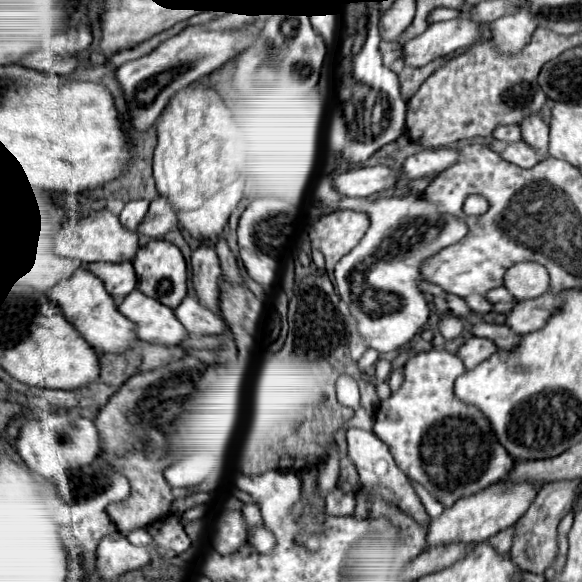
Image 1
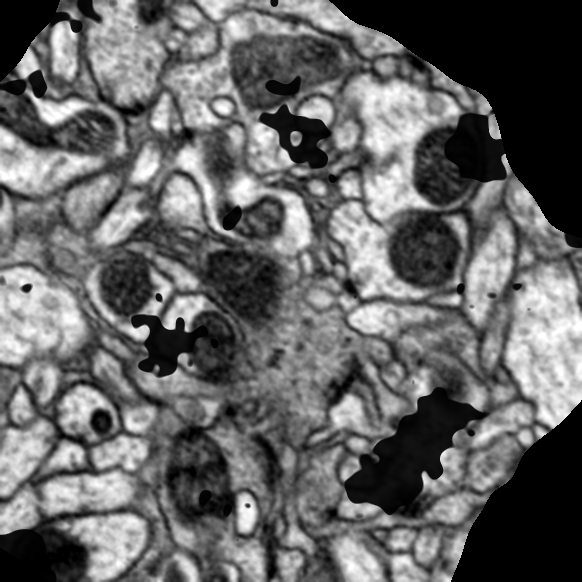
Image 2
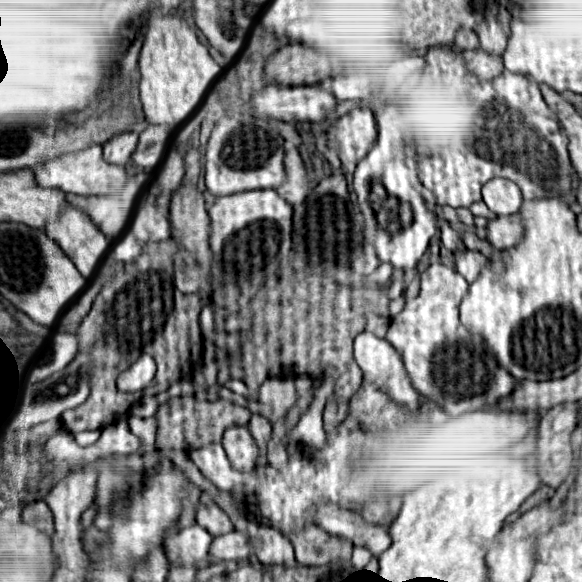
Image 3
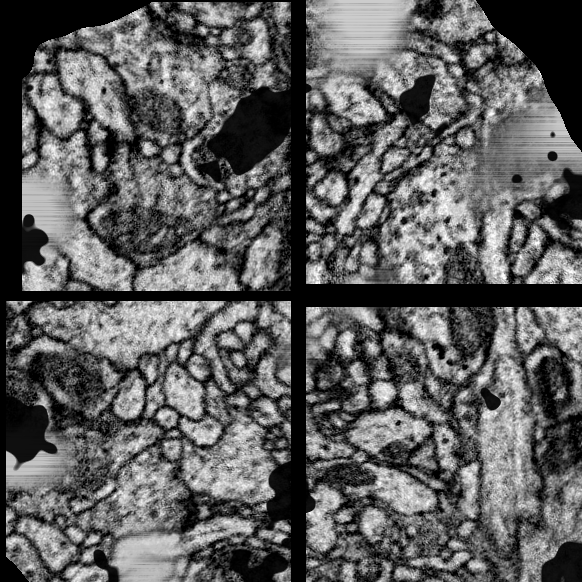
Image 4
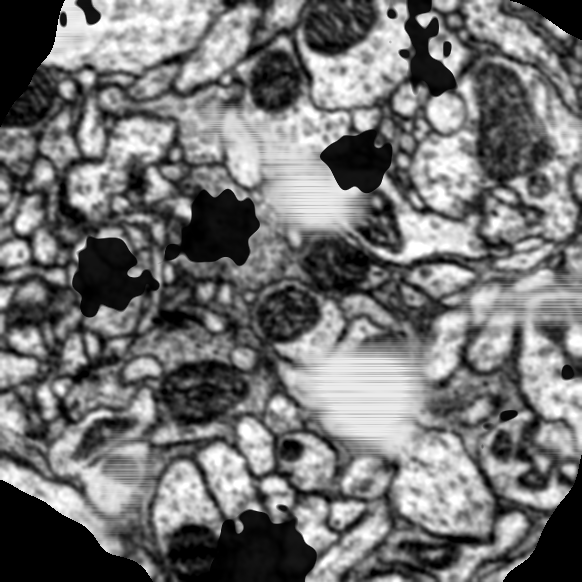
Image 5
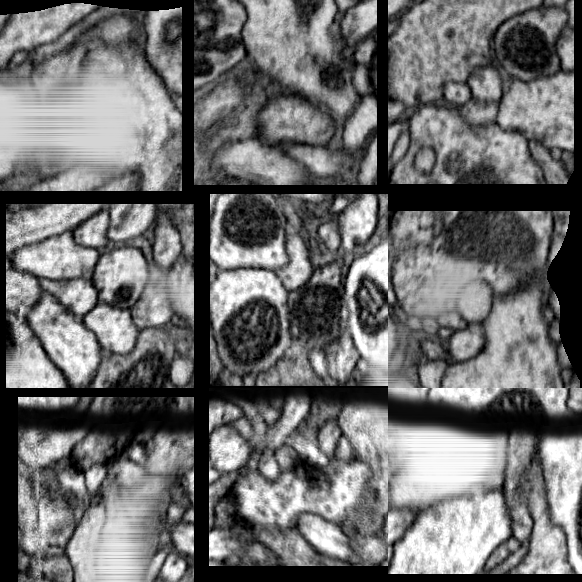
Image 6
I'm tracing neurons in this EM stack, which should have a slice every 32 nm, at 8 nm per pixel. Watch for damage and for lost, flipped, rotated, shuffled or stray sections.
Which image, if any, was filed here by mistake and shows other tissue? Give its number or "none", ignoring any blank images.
4

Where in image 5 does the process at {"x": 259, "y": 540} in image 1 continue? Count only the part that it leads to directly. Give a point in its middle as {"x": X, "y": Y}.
{"x": 120, "y": 204}

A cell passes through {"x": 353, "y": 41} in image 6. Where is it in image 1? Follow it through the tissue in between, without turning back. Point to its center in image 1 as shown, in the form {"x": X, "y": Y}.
{"x": 445, "y": 38}

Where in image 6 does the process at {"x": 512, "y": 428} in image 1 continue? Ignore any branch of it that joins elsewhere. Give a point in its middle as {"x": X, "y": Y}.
{"x": 499, "y": 402}

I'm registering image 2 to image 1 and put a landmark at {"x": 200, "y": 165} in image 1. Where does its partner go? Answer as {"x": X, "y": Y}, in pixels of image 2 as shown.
{"x": 25, "y": 315}

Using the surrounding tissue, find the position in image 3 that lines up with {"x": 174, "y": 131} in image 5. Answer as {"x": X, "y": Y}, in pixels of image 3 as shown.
{"x": 368, "y": 439}

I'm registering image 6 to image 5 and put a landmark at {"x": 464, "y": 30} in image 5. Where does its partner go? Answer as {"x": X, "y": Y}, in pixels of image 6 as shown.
{"x": 551, "y": 315}

